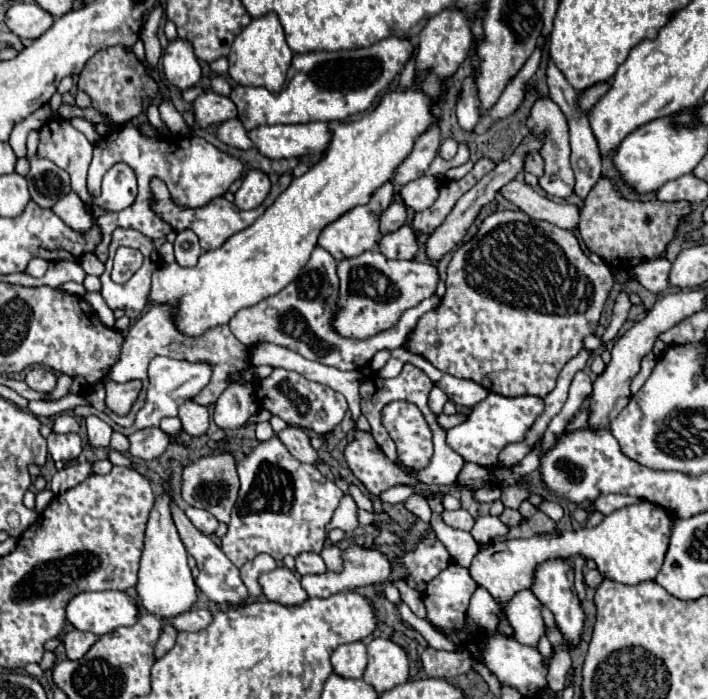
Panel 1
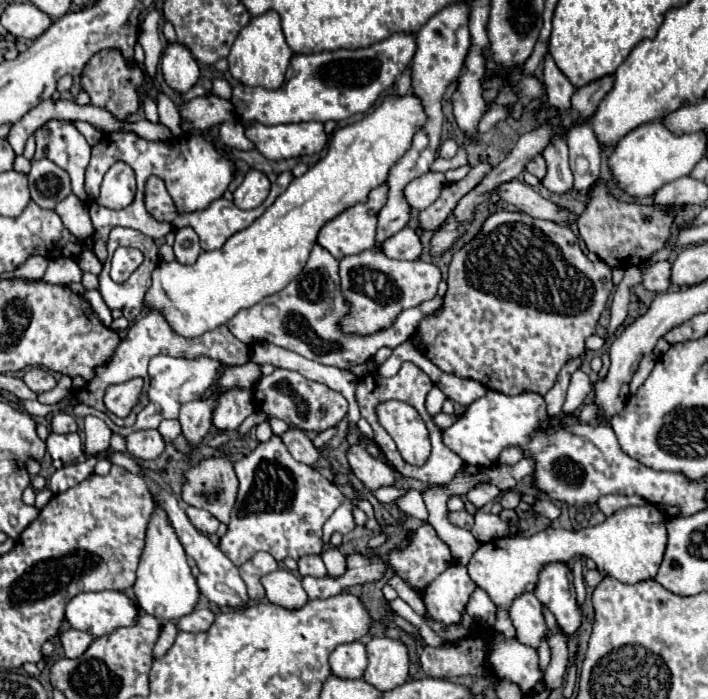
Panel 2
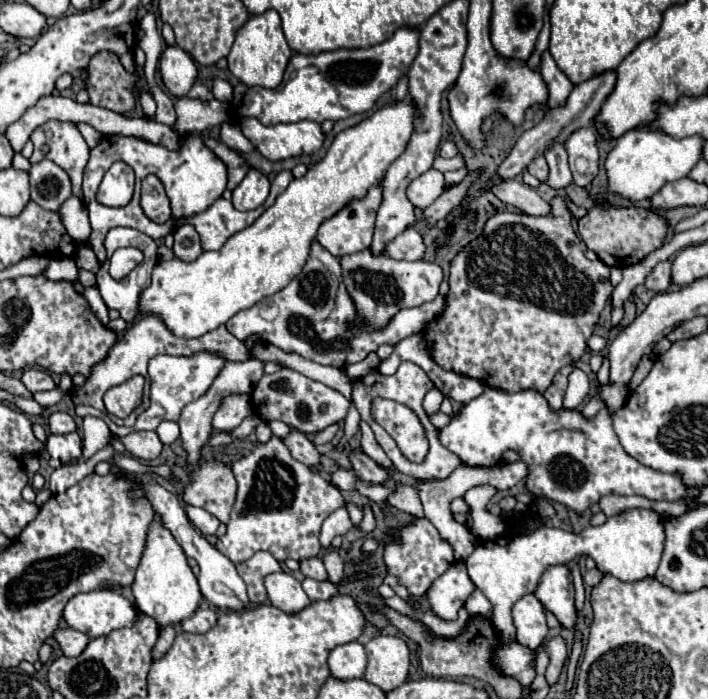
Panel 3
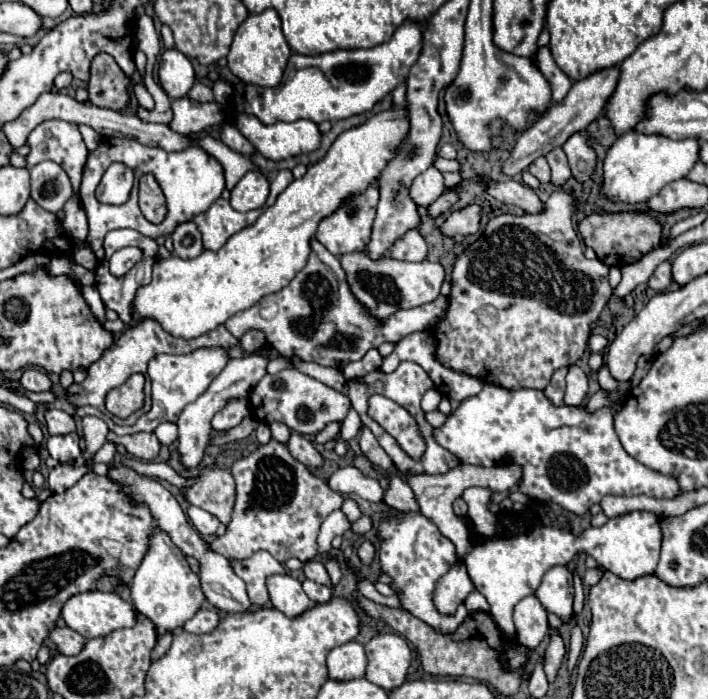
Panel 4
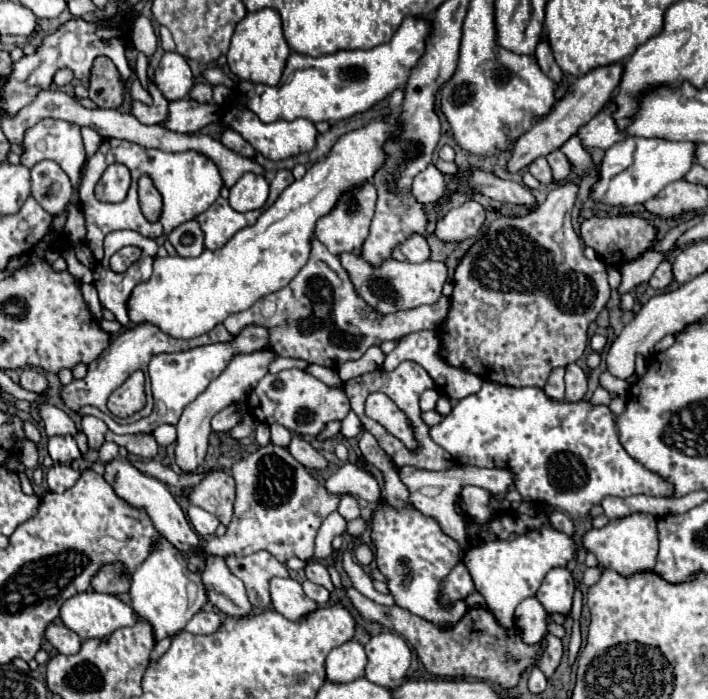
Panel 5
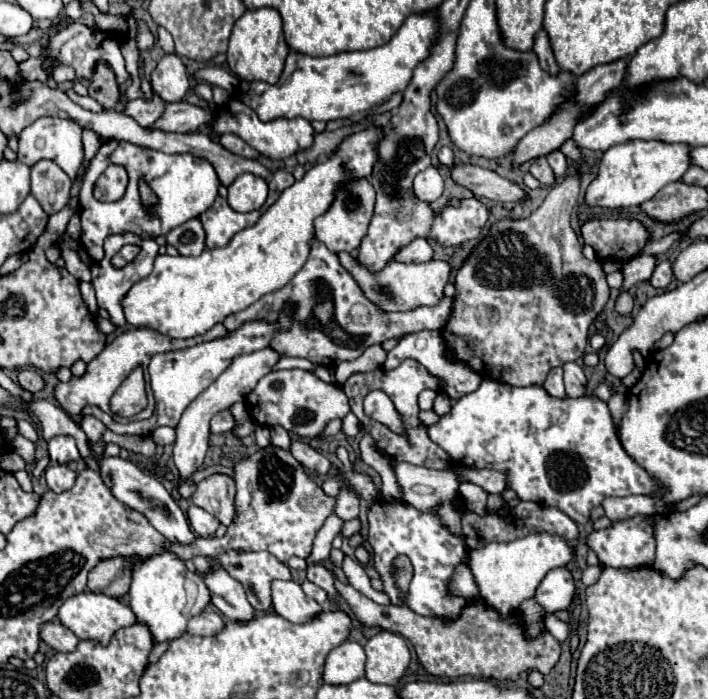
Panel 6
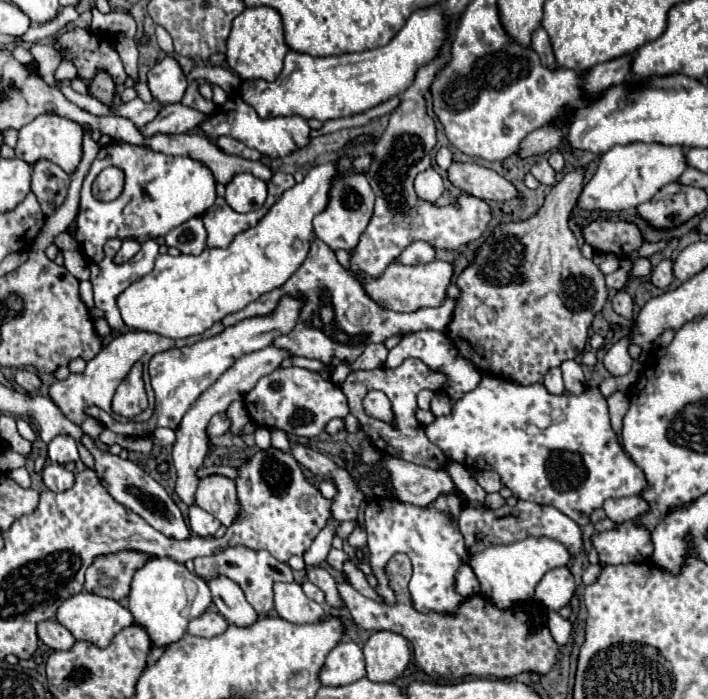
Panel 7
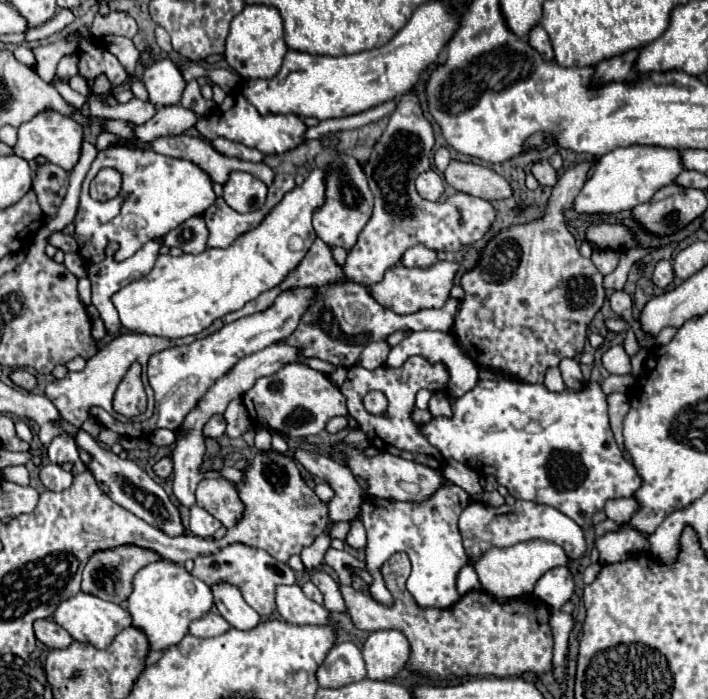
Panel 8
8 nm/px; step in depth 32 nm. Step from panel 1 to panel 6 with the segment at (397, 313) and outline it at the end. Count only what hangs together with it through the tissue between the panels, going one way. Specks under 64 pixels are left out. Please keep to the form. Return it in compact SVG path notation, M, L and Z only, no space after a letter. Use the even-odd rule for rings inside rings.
M340 252L340 264L352 274L360 290L368 300L372 300L382 312L396 312L396 310L414 310L418 306L434 306L444 296L442 290L450 276L448 262L422 262L422 264L402 264L398 260L390 260L382 270L370 272L362 266L352 254Z

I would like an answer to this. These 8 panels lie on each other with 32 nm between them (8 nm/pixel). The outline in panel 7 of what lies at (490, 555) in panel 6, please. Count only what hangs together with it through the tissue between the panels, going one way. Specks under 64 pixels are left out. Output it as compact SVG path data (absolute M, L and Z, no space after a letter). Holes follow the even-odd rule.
M528 536L526 540L518 540L512 544L492 544L486 550L472 554L468 564L480 582L482 596L486 596L500 610L508 610L530 600L542 576L552 568L566 566L568 560L570 552L562 542L546 536Z

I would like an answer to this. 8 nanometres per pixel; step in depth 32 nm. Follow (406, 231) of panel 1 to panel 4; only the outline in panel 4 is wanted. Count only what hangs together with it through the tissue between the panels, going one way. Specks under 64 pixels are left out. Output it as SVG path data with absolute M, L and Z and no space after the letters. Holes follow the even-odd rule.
M408 230L390 246L390 258L408 260L408 262L422 262L426 258L426 242L418 230Z

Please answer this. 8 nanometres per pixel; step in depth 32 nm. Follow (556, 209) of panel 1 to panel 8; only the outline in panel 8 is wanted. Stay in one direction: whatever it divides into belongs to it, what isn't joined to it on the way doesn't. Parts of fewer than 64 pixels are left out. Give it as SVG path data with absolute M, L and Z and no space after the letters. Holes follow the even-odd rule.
M452 160L444 176L450 186L470 196L478 196L484 200L504 200L512 196L512 186L500 174L472 162L464 164Z

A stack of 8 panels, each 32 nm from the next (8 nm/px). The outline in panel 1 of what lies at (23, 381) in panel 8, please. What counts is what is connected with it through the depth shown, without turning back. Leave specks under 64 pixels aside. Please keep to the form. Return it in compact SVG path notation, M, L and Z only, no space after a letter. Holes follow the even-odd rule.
M32 368L26 374L26 384L32 390L40 390L40 392L52 392L56 386L56 376L52 370L48 368Z

